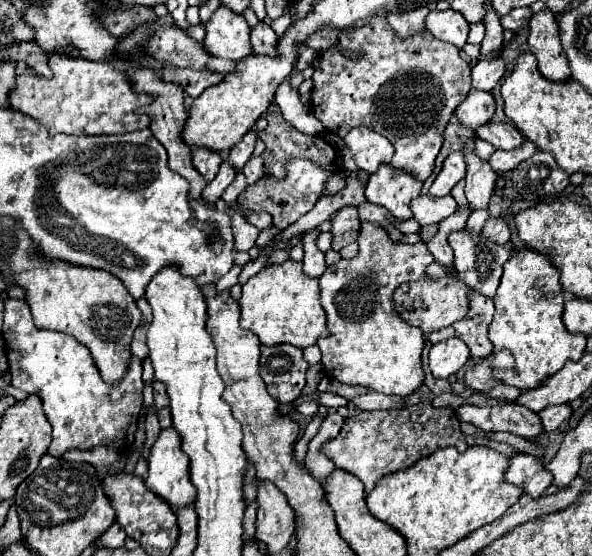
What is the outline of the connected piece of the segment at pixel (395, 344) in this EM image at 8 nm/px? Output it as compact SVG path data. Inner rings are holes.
M363 222L359 230L359 252L351 260L339 260L319 278L321 306L327 312L327 338L319 338L323 368L329 376L345 384L363 384L383 394L409 396L423 384L421 352L423 332L409 328L399 318L393 292L411 280L425 278L425 268L433 262L425 242L395 244L387 230L375 222Z

